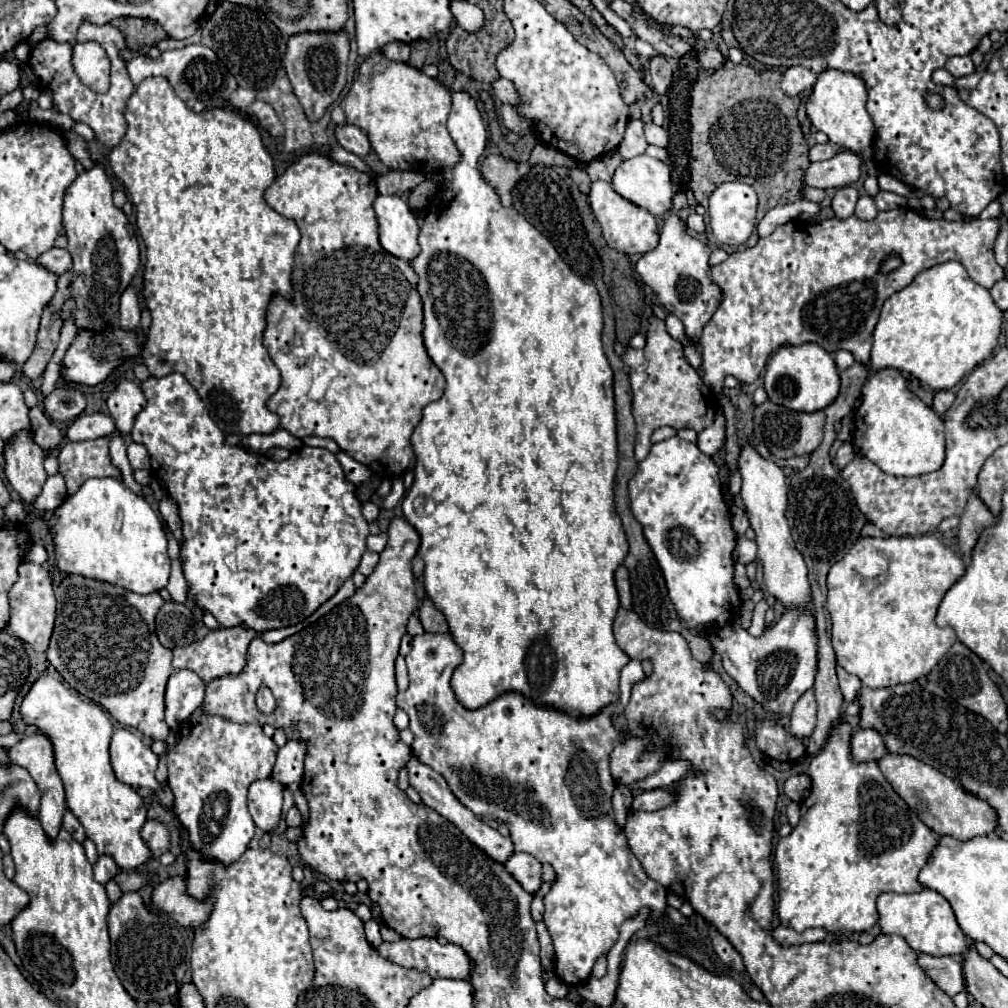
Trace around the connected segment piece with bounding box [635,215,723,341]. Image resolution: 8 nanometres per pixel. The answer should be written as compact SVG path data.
M671 215L661 229L659 245L653 251L645 253L635 265L641 279L659 297L661 305L671 315L683 321L689 341L697 341L701 337L703 327L707 325L713 311L719 307L723 299L721 287L709 275L709 255L711 249L703 243L703 239L691 235L681 217Z

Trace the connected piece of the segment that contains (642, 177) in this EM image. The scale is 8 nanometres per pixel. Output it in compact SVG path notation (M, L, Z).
M637 155L629 161L623 161L615 175L613 175L613 189L627 201L631 201L637 207L643 207L655 217L665 215L671 209L671 199L673 199L673 189L671 189L671 171L665 163L649 157L649 155Z

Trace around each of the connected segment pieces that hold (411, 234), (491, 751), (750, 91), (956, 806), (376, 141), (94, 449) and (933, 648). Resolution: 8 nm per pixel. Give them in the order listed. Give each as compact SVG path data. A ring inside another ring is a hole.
M377 195L373 209L379 221L379 243L383 249L403 261L411 261L419 253L419 225L409 205L399 195Z
M423 633L423 635L417 635L413 637L413 649L407 657L407 669L409 669L409 687L405 693L399 693L397 695L397 707L401 707L407 715L409 715L409 729L411 733L415 735L415 741L411 745L413 749L413 755L425 763L427 767L431 767L433 771L441 773L441 777L447 781L449 789L453 791L453 795L467 807L475 813L475 817L479 819L495 819L499 823L505 823L508 826L511 841L515 845L515 851L525 851L525 853L531 853L535 855L537 861L541 863L551 863L557 871L557 881L553 883L551 891L545 895L545 913L543 913L543 923L547 925L549 929L549 935L553 939L553 949L555 949L555 975L575 987L579 983L583 983L589 975L591 975L591 969L593 969L593 963L595 959L601 955L601 953L607 953L613 943L617 941L619 937L619 927L623 921L627 921L629 917L633 917L641 907L649 907L653 909L655 913L661 913L665 907L667 907L667 891L653 879L649 879L649 875L645 873L645 869L641 867L641 863L637 861L637 857L631 853L629 845L627 845L627 839L621 831L615 833L615 821L613 821L613 807L611 807L611 793L615 789L615 783L613 783L613 777L609 775L609 753L613 751L613 747L617 745L617 741L621 741L621 735L619 731L613 729L611 725L611 715L619 715L625 707L627 707L627 701L629 701L629 695L631 695L631 687L641 681L645 677L643 673L643 667L639 661L629 661L623 669L621 669L621 695L617 701L609 703L607 707L603 707L599 713L591 715L591 717L573 717L573 715L567 715L559 709L553 709L553 707L541 707L541 705L535 705L531 699L523 697L521 693L515 693L515 691L509 691L509 693L503 693L501 697L493 699L491 703L479 707L479 709L467 709L459 703L459 699L455 697L453 693L453 687L451 687L451 677L453 677L453 671L461 665L463 661L463 649L453 641L453 635L451 633L443 633L443 635L433 635L433 633Z
M731 61L723 63L713 75L699 79L693 89L691 103L691 151L689 151L689 167L693 189L698 203L709 203L709 197L717 189L717 185L725 181L741 181L751 185L759 195L759 213L757 219L773 209L777 203L793 203L801 199L803 193L803 173L809 167L809 147L803 139L797 107L801 99L795 95L787 95L781 91L781 71L765 71L755 73L749 65L735 65Z
M891 755L879 759L879 769L891 787L919 815L919 819L937 835L953 835L959 841L993 835L997 829L997 811L983 799L965 791L959 783L945 777L941 771L913 759L911 755Z
M381 53L369 55L359 65L359 75L343 97L341 107L347 123L357 125L369 137L371 149L389 169L437 173L459 159L447 131L451 93L437 79L407 63L389 61Z
M109 439L93 441L65 441L59 447L59 473L67 481L69 495L73 495L91 477L117 477L119 471L109 459Z
M933 535L859 539L827 577L837 665L871 689L925 677L957 641L953 629L935 623L935 615L943 595L963 573L963 561Z

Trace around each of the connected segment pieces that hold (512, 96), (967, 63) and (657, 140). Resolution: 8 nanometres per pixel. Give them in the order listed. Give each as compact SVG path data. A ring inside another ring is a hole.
M499 77L497 81L491 83L491 87L493 87L495 99L499 99L501 103L511 103L511 105L517 103L517 91L515 91L515 87L513 87L511 81Z
M963 55L963 57L951 57L947 63L945 63L945 69L953 75L953 77L963 77L963 75L971 75L975 71L973 67L973 61L969 55Z
M655 123L645 125L645 139L649 145L655 145L655 147L667 147L667 141L669 141L665 129Z

